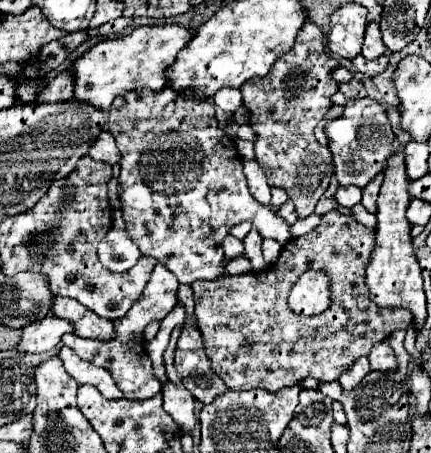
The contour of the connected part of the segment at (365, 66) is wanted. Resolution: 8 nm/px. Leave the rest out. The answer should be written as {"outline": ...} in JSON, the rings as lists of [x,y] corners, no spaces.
{"outline":[[[390,53],[378,57],[378,59],[368,61],[368,59],[364,59],[362,55],[358,55],[356,59],[352,59],[352,63],[354,63],[356,71],[360,71],[360,73],[364,73],[364,75],[368,75],[368,77],[376,77],[376,75],[380,75],[380,73],[388,67],[388,57],[390,57]]]}

